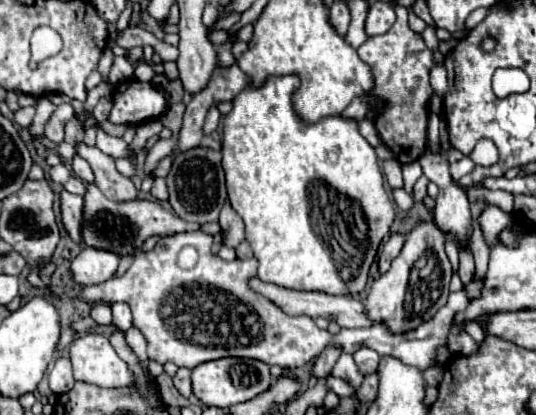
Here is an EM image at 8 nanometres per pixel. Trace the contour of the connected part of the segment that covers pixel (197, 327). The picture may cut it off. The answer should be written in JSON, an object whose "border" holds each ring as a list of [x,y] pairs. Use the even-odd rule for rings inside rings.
{"border":[[[202,231],[162,237],[150,251],[138,253],[130,269],[122,277],[112,277],[100,285],[82,287],[78,299],[88,305],[98,303],[98,301],[110,303],[110,305],[114,301],[128,303],[134,315],[134,327],[140,329],[144,339],[148,341],[148,357],[152,361],[158,361],[160,365],[172,361],[178,367],[186,367],[186,369],[194,369],[196,365],[204,361],[222,359],[222,357],[246,357],[246,359],[264,361],[268,365],[280,365],[282,369],[296,369],[316,359],[318,353],[326,349],[326,345],[338,345],[344,353],[350,353],[350,355],[356,353],[360,347],[368,347],[368,349],[374,349],[380,357],[394,357],[406,365],[412,365],[424,371],[432,365],[436,357],[436,347],[446,343],[446,335],[448,335],[446,317],[450,317],[446,309],[440,309],[434,319],[422,323],[416,331],[408,331],[402,335],[394,335],[382,325],[372,325],[368,329],[340,329],[336,335],[330,331],[322,331],[316,327],[316,323],[310,317],[290,317],[272,301],[268,301],[264,295],[248,287],[248,279],[256,275],[256,259],[222,261],[220,257],[212,255],[210,247],[212,247],[212,235],[206,235]],[[186,245],[192,245],[198,251],[198,261],[192,269],[180,269],[178,265],[178,253]]]}

